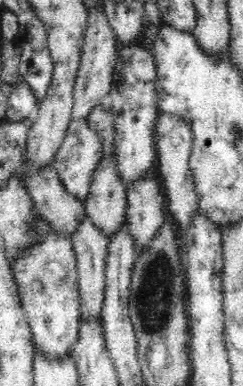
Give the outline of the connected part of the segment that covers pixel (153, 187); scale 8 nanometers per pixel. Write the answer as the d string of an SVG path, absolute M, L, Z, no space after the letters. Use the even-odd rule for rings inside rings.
M148 168L142 179L134 180L126 189L126 222L133 235L135 258L141 251L149 250L148 242L165 222L167 210L161 186L155 180L155 168Z

